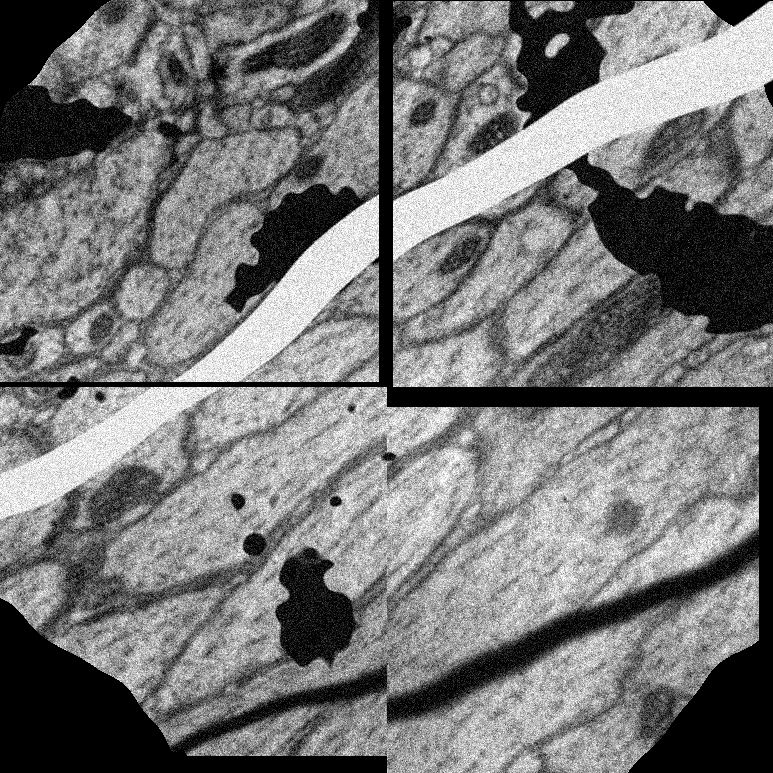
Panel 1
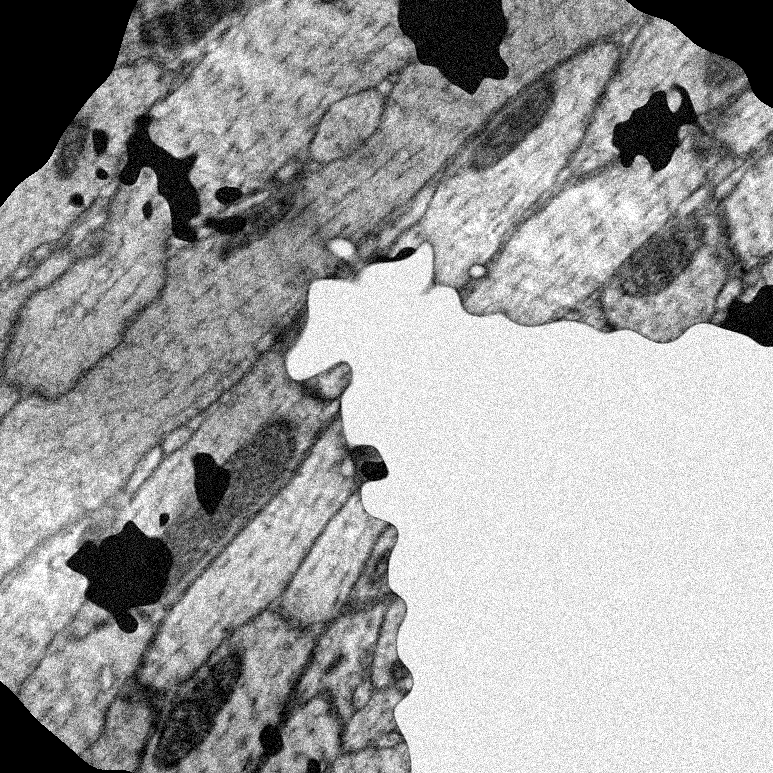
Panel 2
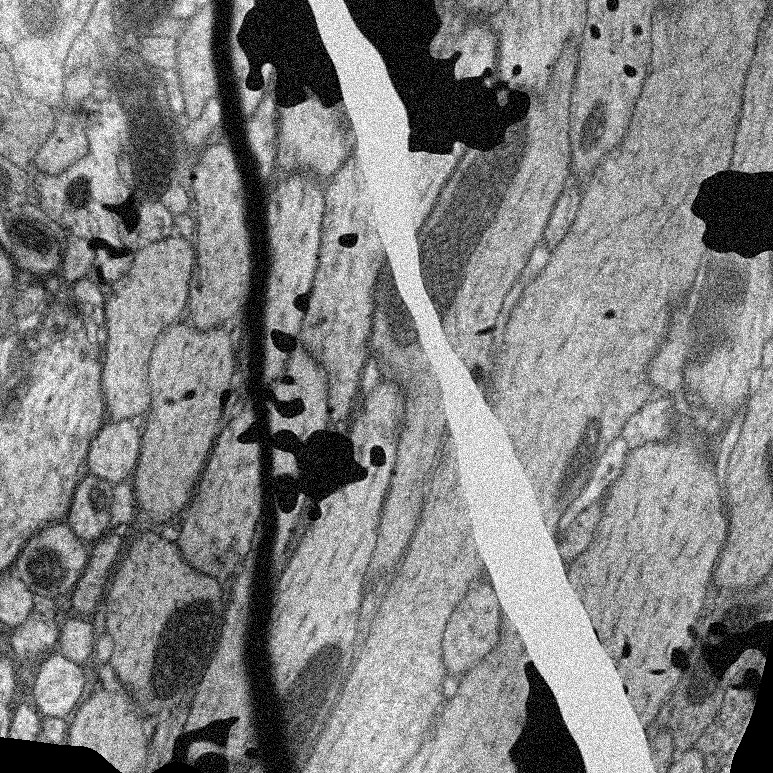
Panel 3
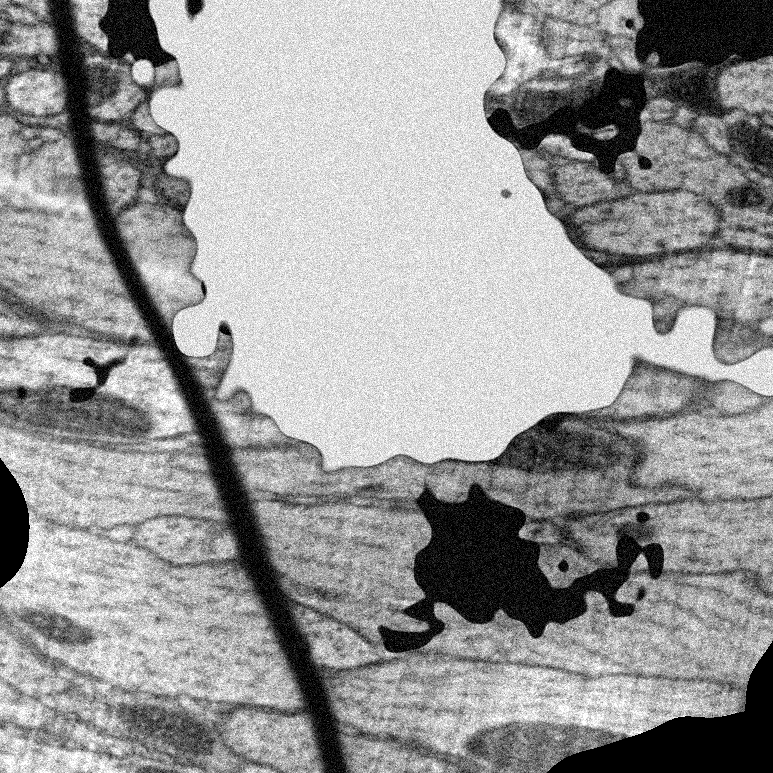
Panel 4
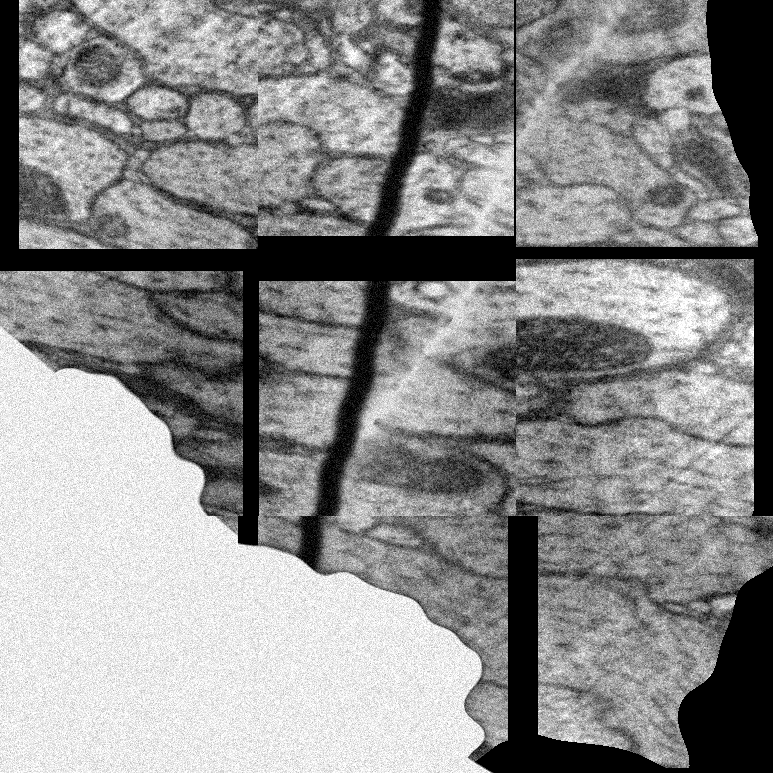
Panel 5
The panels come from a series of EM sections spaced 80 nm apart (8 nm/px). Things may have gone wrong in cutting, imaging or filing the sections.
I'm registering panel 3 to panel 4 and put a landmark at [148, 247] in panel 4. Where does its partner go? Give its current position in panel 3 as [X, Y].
[217, 546]

